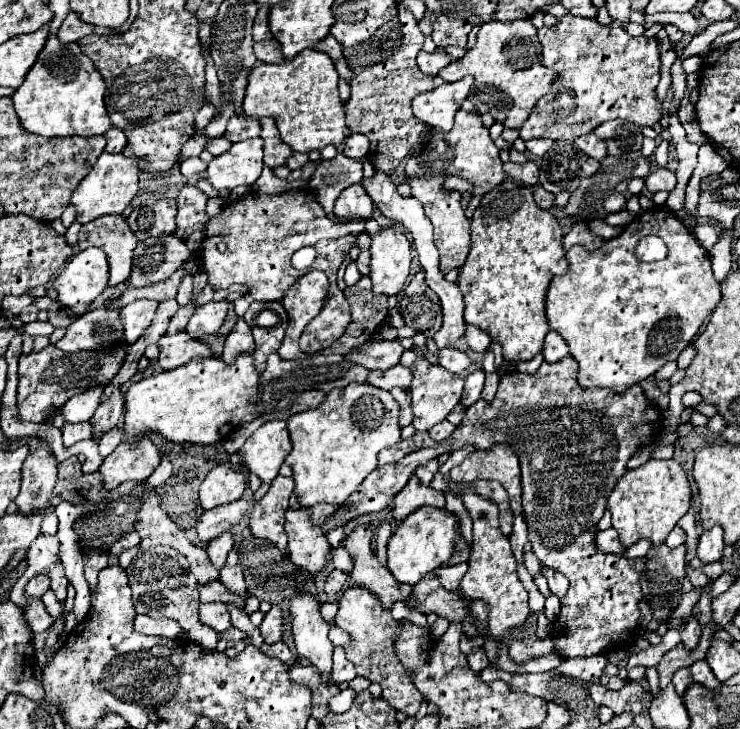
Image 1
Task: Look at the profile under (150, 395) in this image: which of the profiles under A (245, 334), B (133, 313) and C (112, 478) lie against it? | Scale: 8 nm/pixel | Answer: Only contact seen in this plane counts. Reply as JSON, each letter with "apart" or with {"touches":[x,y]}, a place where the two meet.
{"A":{"touches":[235,359]},"B":"apart","C":{"touches":[137,439]}}

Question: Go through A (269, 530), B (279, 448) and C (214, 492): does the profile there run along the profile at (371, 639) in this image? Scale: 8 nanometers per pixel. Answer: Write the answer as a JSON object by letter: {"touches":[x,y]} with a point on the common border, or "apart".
{"A":"apart","B":"apart","C":"apart"}

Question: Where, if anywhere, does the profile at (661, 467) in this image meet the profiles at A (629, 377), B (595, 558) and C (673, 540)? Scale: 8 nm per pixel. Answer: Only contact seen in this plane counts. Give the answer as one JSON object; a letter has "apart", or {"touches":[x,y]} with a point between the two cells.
{"A":"apart","B":{"touches":[613,489]},"C":{"touches":[669,533]}}

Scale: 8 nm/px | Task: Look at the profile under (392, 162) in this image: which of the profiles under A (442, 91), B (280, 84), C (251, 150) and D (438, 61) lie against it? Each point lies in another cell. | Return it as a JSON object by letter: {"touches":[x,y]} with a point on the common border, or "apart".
{"A":{"touches":[415,97]},"B":{"touches":[345,117]},"C":"apart","D":{"touches":[419,67]}}

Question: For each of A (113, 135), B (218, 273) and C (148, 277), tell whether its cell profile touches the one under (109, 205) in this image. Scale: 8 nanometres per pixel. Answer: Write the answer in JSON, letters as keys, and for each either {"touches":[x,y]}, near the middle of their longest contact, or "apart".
{"A":{"touches":[112,152]},"B":"apart","C":"apart"}

